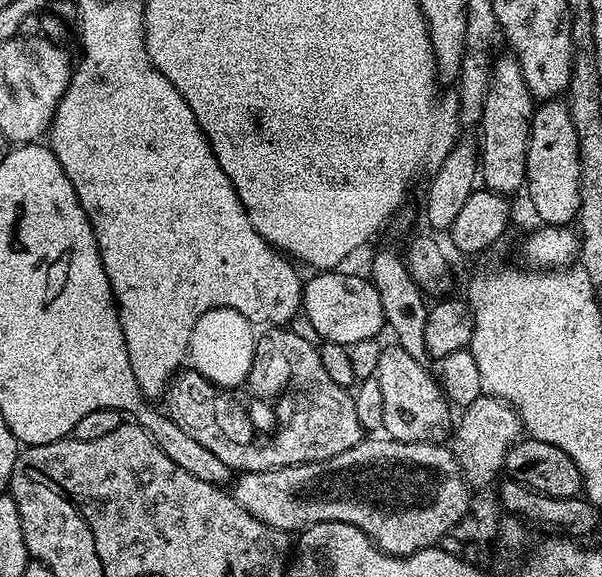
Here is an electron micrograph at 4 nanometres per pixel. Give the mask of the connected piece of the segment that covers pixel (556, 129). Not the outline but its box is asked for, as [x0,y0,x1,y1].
[526,99,580,226]

